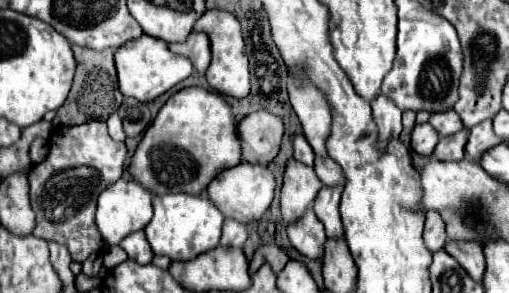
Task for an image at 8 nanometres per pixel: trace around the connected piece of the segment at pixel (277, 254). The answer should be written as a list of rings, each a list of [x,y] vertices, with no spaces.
[[[261,245],[261,247],[255,251],[255,255],[253,255],[251,263],[249,263],[249,271],[255,273],[263,263],[269,263],[269,265],[273,267],[273,271],[279,273],[279,271],[285,267],[287,261],[289,261],[287,253],[285,253],[283,249],[279,249],[277,245]]]

